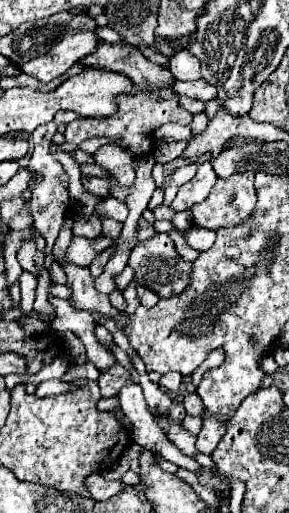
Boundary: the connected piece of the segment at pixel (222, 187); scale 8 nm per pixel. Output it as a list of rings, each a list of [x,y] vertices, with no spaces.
[[[237,172],[229,178],[219,178],[205,202],[191,206],[193,224],[207,230],[235,226],[245,220],[255,208],[257,196],[253,190],[255,172]]]

